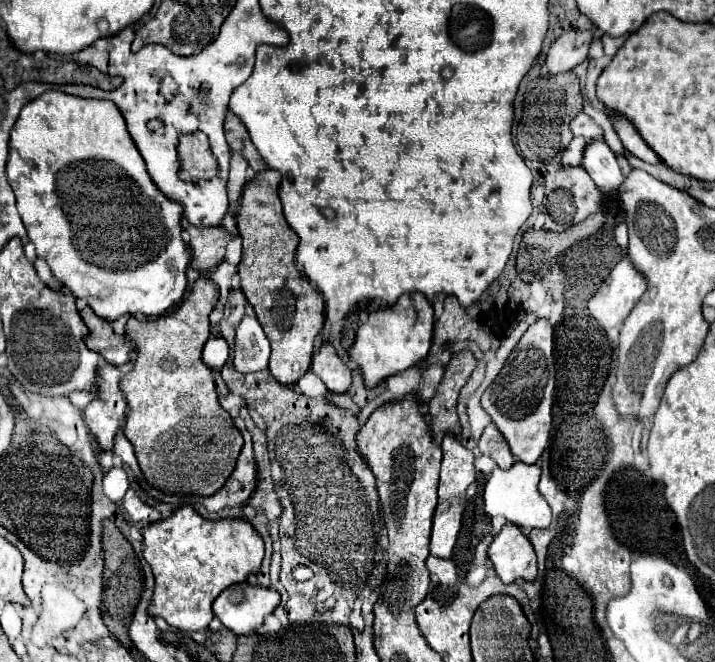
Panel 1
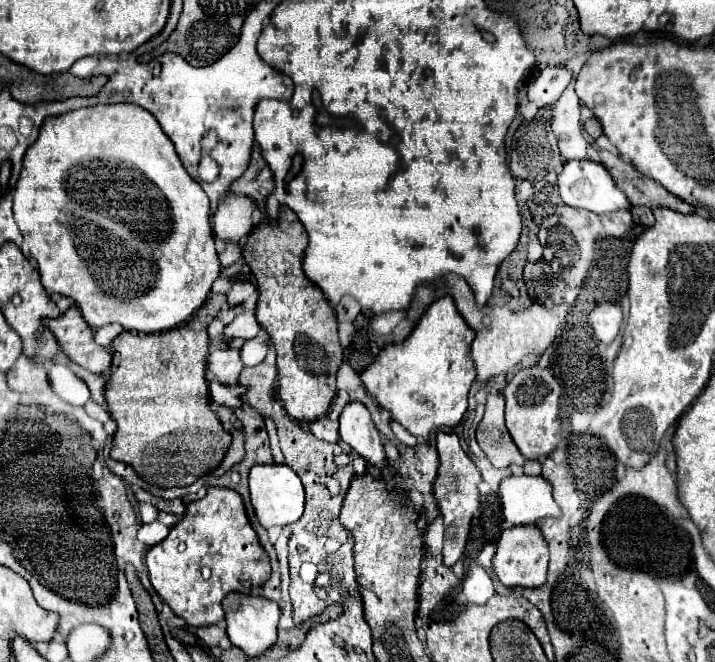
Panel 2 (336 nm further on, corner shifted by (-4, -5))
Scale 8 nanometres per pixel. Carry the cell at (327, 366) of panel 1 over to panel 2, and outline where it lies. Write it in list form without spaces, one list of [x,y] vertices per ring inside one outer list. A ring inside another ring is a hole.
[[[357,401],[347,403],[347,407],[339,417],[339,433],[341,439],[367,461],[367,465],[373,465],[377,469],[387,467],[381,435],[375,429],[365,405]]]

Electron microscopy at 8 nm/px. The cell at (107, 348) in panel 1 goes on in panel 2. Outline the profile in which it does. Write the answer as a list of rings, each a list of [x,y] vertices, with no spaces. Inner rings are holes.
[[[71,305],[57,319],[45,319],[47,329],[53,331],[61,351],[77,365],[91,373],[105,373],[111,367],[111,351],[97,345],[89,325],[83,321],[81,311]]]

